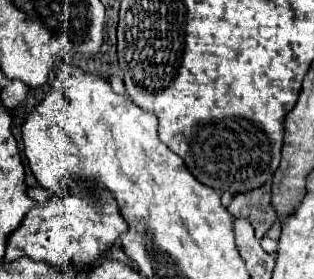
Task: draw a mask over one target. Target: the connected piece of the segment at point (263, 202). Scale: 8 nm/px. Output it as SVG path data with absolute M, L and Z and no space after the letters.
M262 187L252 193L236 195L230 203L230 213L234 217L248 219L256 231L256 237L262 239L276 219L274 209L270 207L270 189Z

